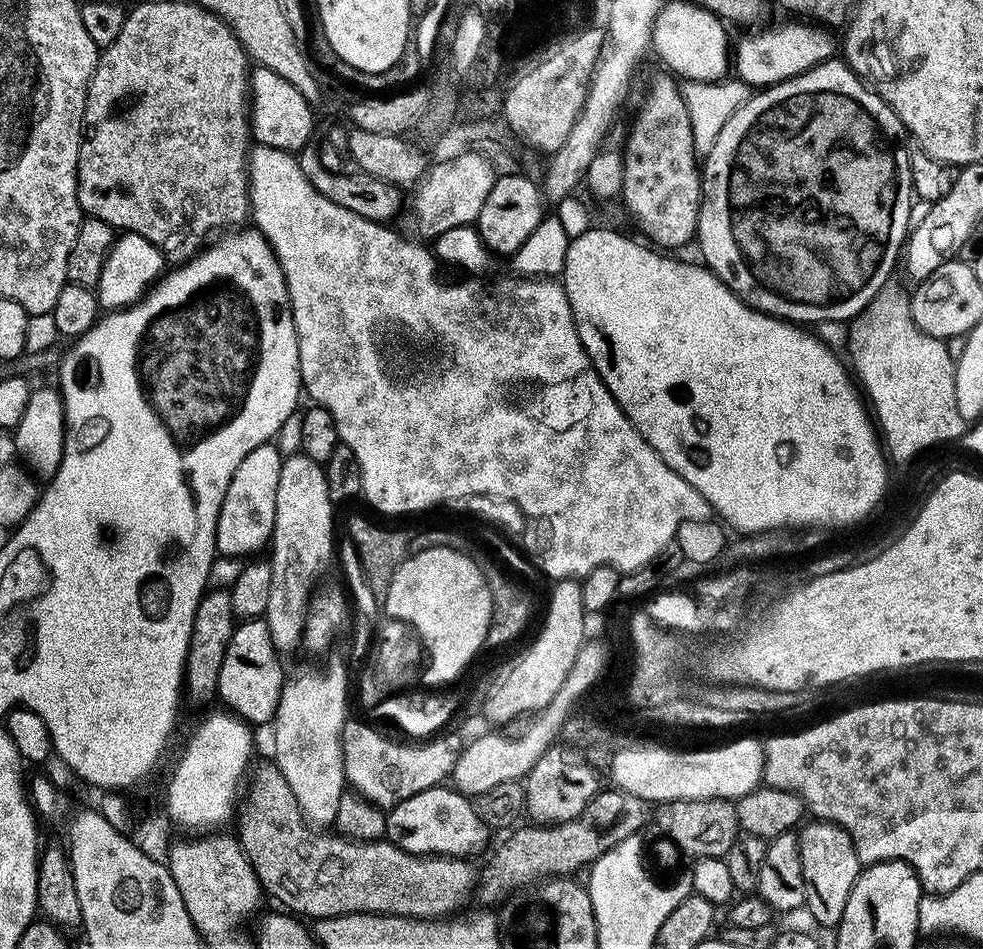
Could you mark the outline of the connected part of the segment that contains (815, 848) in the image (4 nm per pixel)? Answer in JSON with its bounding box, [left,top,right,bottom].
[798,820,862,930]

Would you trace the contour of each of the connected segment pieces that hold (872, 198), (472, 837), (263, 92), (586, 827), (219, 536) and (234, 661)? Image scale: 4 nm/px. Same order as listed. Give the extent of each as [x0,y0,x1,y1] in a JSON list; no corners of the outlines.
[[695,59,914,326],[384,786,490,858],[250,67,314,153],[478,786,650,905],[216,442,284,557],[216,618,286,725]]

